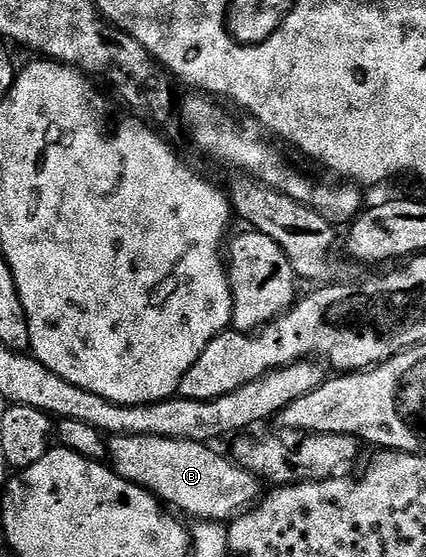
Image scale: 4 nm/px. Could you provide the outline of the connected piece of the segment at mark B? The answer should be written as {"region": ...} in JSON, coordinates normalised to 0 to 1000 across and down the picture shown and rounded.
{"region":[[[265,781],[251,790],[251,822],[272,851],[340,874],[397,912],[415,910],[404,914],[434,917],[460,935],[542,935],[613,894],[615,867],[502,804],[486,795],[369,781]]]}

